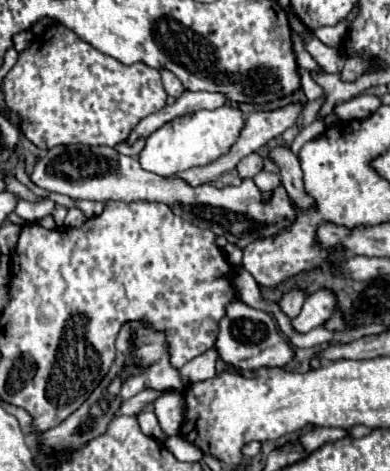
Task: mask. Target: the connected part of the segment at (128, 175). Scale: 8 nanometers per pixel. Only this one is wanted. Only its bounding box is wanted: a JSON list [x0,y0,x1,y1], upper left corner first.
[31,144,297,250]

